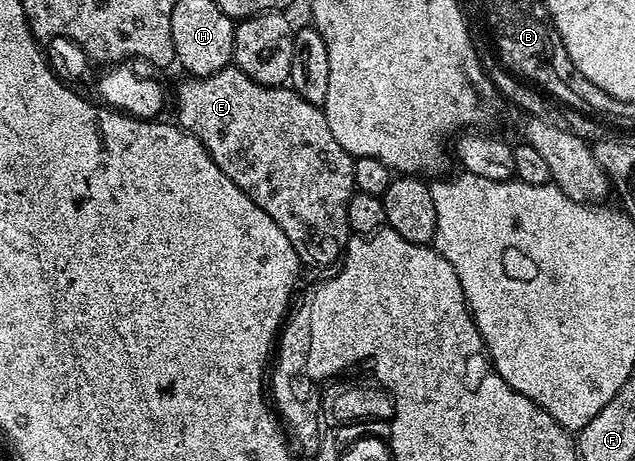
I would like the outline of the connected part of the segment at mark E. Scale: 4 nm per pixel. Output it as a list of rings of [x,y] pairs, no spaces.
[[[229,66],[209,76],[184,78],[184,81],[176,88],[176,116],[177,118],[175,117],[175,119],[178,121],[179,127],[199,138],[202,146],[210,154],[210,158],[214,158],[214,162],[222,170],[222,174],[226,174],[226,178],[230,178],[230,182],[238,185],[257,206],[262,210],[266,210],[266,214],[270,214],[270,218],[274,218],[274,222],[278,222],[282,234],[286,234],[286,238],[290,238],[290,246],[294,246],[301,265],[308,266],[308,264],[313,264],[316,268],[324,268],[327,264],[334,263],[333,265],[335,265],[343,257],[344,250],[348,247],[350,239],[346,210],[356,187],[354,182],[354,166],[352,165],[354,158],[345,148],[338,146],[334,134],[330,134],[330,126],[324,117],[323,107],[316,107],[306,101],[291,86],[267,88],[251,80],[242,69]]]

